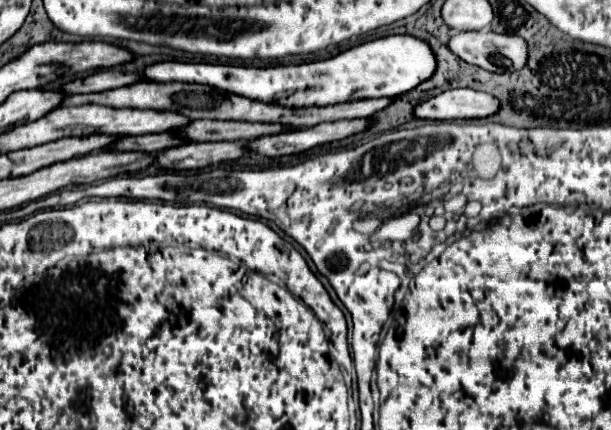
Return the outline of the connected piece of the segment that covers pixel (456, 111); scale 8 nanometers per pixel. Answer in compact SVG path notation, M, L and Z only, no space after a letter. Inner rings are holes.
M458 88L446 90L430 100L424 100L414 106L414 118L430 118L430 120L458 120L458 118L484 118L496 112L496 100L492 96Z

